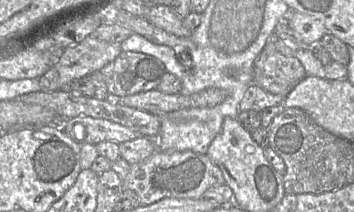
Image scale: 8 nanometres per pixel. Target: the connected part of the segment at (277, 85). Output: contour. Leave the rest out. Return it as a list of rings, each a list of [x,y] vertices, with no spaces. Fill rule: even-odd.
[[[273,34],[255,60],[252,84],[271,94],[285,97],[306,77],[306,73],[296,57],[285,57],[277,51],[277,38]]]

